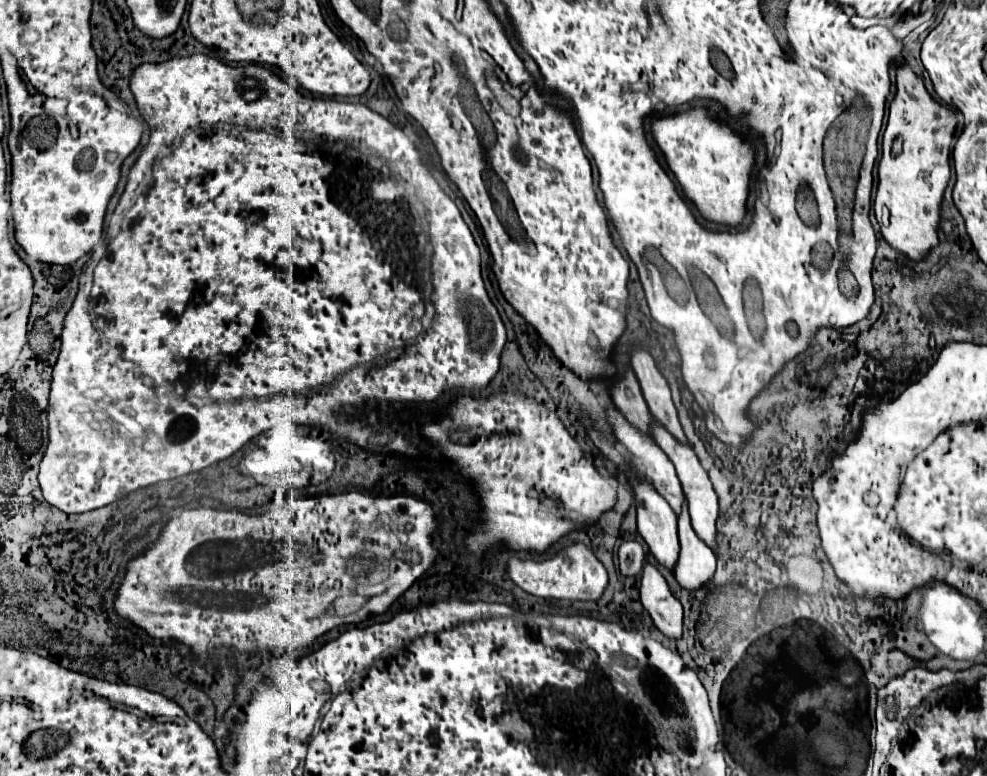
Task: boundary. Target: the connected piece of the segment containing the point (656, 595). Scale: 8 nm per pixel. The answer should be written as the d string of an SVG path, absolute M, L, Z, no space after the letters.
M645 562L643 566L639 590L641 590L641 604L651 614L653 624L669 638L679 638L683 626L681 602L673 596L661 572L649 562Z

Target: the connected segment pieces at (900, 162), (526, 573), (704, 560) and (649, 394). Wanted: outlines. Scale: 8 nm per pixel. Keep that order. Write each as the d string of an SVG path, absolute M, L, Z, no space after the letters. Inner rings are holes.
M909 66L897 70L897 92L889 108L889 122L883 134L883 156L879 162L879 186L875 196L875 214L881 226L883 238L907 254L913 260L921 260L929 248L937 244L939 204L945 186L951 178L949 154L955 142L955 128L961 120L959 112L937 104L923 82L913 74ZM901 136L903 146L899 154L893 154L893 140ZM905 192L905 202L901 202Z
M571 542L549 560L509 558L507 574L525 592L557 600L597 600L607 586L607 570L585 542Z
M687 500L683 502L677 524L679 524L681 552L673 568L673 574L683 588L697 590L705 586L713 576L715 554L711 552L711 548L707 548L707 544L703 544L703 540L699 540L699 536L695 536L695 530L691 528L691 518L687 516Z
M633 346L631 350L631 366L635 370L635 376L641 384L645 402L651 410L651 414L655 414L655 418L681 442L687 442L679 418L677 418L677 410L675 404L671 400L671 390L667 380L663 378L663 374L657 370L653 356L649 354L649 350L643 350L641 346Z

